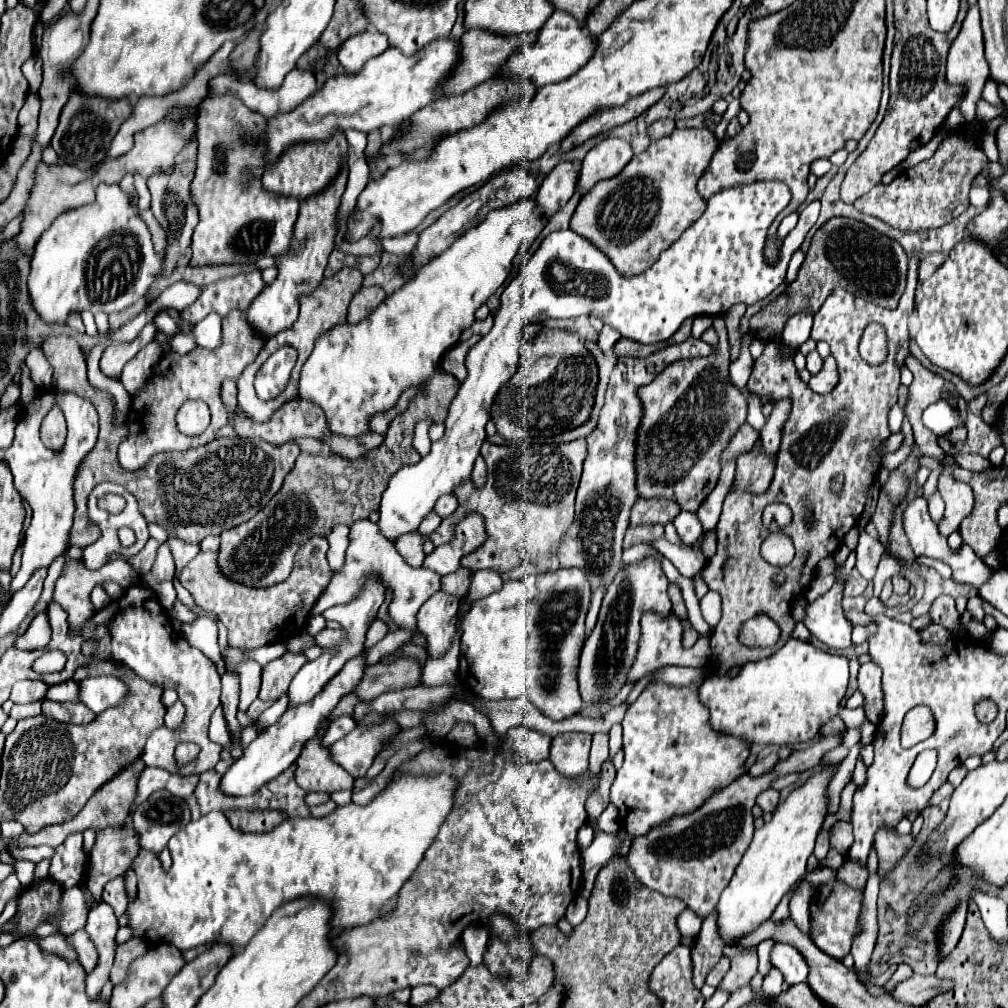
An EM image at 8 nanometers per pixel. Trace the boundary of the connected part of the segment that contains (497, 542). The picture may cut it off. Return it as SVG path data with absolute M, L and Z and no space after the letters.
M485 440L481 446L481 456L487 464L485 486L477 488L471 480L465 480L459 484L459 488L455 488L459 508L451 516L443 518L441 526L429 536L431 542L435 546L447 544L453 536L455 524L467 512L479 512L485 516L489 534L485 554L463 557L462 567L469 568L471 572L495 570L503 574L515 568L523 556L549 556L573 522L575 492L583 470L583 460L587 456L585 440L573 440L559 446L531 446L531 452L513 444L495 446Z

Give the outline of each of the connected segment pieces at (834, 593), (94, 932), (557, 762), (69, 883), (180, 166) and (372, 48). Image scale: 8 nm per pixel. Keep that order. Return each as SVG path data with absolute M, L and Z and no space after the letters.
M837 580L837 586L833 586L825 596L807 604L803 618L807 630L827 648L835 650L845 650L851 646L851 630L853 630L843 616L841 596L843 586Z
M99 902L87 916L85 932L89 934L91 942L99 952L97 968L87 976L87 998L93 1000L103 988L103 984L109 980L109 970L113 964L115 932L117 932L117 918L113 914L113 908L105 902Z
M581 732L559 734L551 742L551 762L561 776L579 778L587 770L591 736Z
M71 834L61 846L55 848L55 856L51 858L51 866L49 866L49 878L53 878L61 888L69 890L87 878L87 868L89 868L89 856L83 850L83 836Z
M197 138L175 156L175 172L161 172L149 180L151 190L151 212L167 232L167 258L165 258L165 270L163 276L173 272L175 262L185 254L185 248L191 244L191 234L195 230L195 224L199 220L197 208L193 204L191 196L191 180L195 176L195 160L197 160Z
M361 32L357 36L347 38L339 52L337 58L343 64L345 72L359 72L363 64L387 50L387 36L381 32Z

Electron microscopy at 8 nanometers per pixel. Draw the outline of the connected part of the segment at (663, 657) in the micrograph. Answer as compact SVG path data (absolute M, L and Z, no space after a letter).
M645 612L641 618L641 638L639 638L639 648L637 656L633 660L631 672L627 674L625 684L635 684L649 672L663 668L663 666L689 666L689 668L703 668L711 656L710 638L700 637L697 642L689 649L683 648L681 644L683 636L683 626L675 618L675 614L669 616L659 616L657 612Z

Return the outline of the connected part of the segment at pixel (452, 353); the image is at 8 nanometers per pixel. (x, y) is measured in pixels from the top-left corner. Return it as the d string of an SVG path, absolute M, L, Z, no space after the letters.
M471 336L469 340L465 340L465 342L453 346L453 348L443 356L443 360L441 360L443 370L449 372L449 374L453 374L459 382L463 382L465 376L467 376L465 356L467 356L467 352L469 352L469 350L471 350L479 340L481 340L481 336Z

